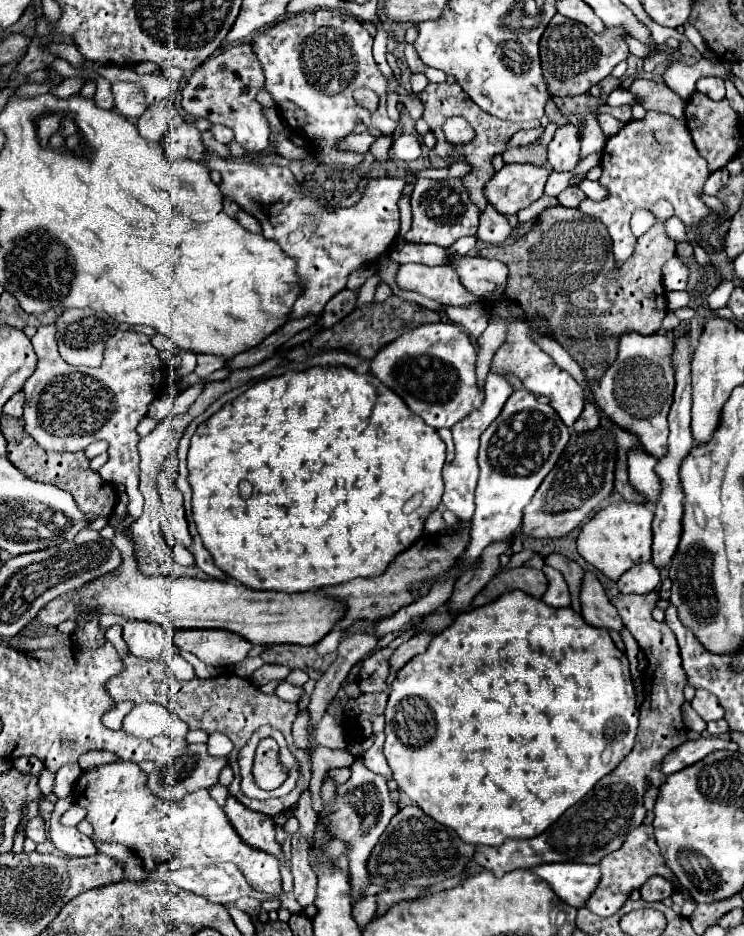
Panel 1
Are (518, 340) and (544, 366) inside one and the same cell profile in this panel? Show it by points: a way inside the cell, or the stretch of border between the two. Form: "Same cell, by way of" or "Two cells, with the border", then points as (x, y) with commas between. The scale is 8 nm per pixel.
Same cell, by way of (534, 355)

